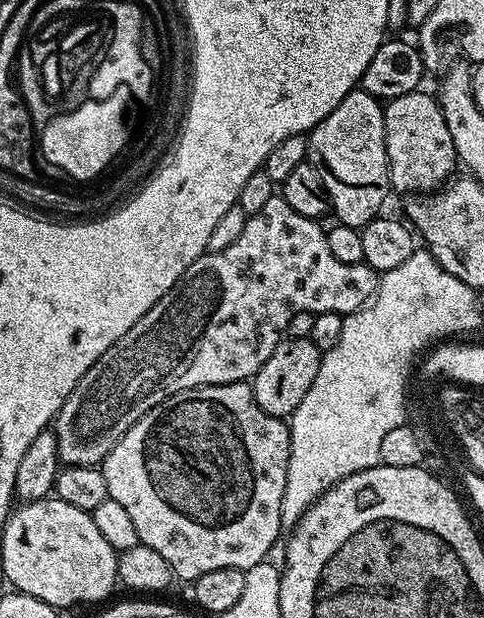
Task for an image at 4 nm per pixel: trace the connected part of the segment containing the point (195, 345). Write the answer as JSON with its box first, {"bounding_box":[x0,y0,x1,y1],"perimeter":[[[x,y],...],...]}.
{"bounding_box":[52,196,379,466],"perimeter":[[[275,196],[268,200],[268,204],[264,204],[264,208],[260,208],[260,212],[247,217],[244,232],[240,232],[240,236],[236,236],[236,240],[232,240],[232,244],[228,244],[228,248],[212,250],[200,255],[187,268],[182,279],[140,321],[132,324],[132,328],[128,328],[128,332],[124,332],[124,336],[120,336],[120,340],[116,340],[116,344],[112,344],[112,348],[108,348],[108,352],[104,352],[104,356],[100,356],[100,360],[96,360],[96,364],[92,364],[92,368],[88,368],[88,372],[84,372],[80,384],[76,384],[76,388],[68,396],[68,400],[60,408],[57,418],[52,423],[58,445],[59,463],[62,466],[98,466],[106,459],[108,452],[112,452],[114,445],[122,439],[124,432],[128,432],[128,428],[132,428],[132,424],[136,424],[136,420],[140,420],[140,416],[144,416],[152,408],[156,408],[156,404],[160,404],[165,398],[171,398],[174,394],[191,390],[197,386],[219,386],[220,384],[232,384],[253,379],[254,374],[264,364],[264,360],[268,360],[268,356],[272,356],[272,352],[276,352],[279,342],[286,334],[288,320],[292,320],[292,316],[296,316],[300,312],[308,312],[313,315],[336,312],[345,316],[362,309],[378,293],[379,271],[373,270],[365,264],[353,266],[336,260],[336,256],[332,256],[332,252],[328,252],[326,230],[322,225],[321,221],[308,216],[300,216],[300,212],[296,212],[296,208],[292,208],[292,204],[288,204],[288,200],[284,200],[281,196]]]}

